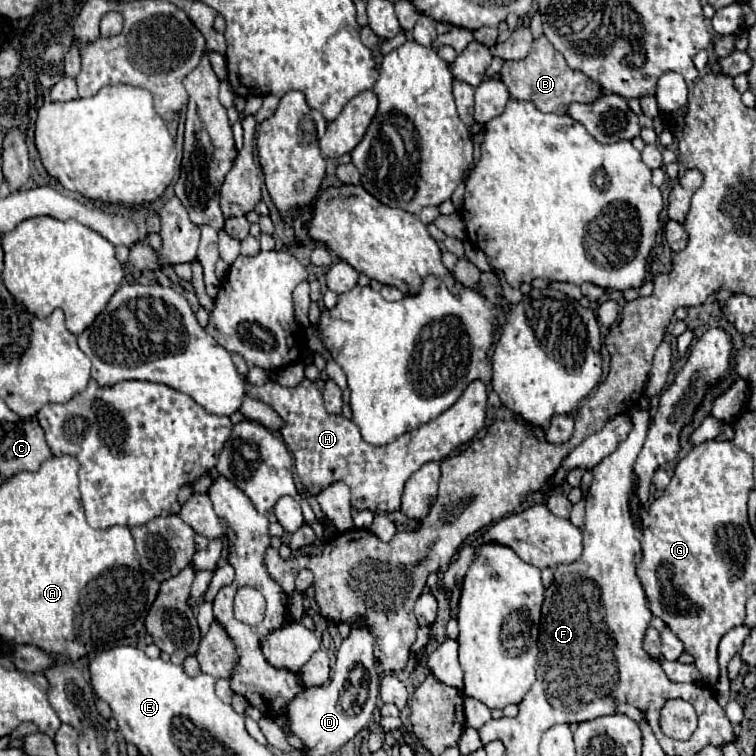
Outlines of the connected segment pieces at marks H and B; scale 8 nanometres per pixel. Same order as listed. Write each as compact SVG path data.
M308 379L298 387L284 387L278 381L256 387L246 381L246 395L270 405L284 419L284 427L280 429L282 439L294 455L294 465L302 485L312 495L318 495L323 487L335 481L344 481L352 491L352 507L358 511L368 509L372 513L400 511L404 483L410 475L414 475L424 463L446 459L460 445L472 441L472 437L484 427L488 399L486 385L474 381L450 409L430 423L404 433L388 445L374 447L360 437L358 427L350 419L332 415L324 409L322 393Z
M546 35L534 39L532 51L522 61L504 61L500 71L502 83L510 91L510 99L532 101L544 113L566 115L570 103L594 103L602 95L602 87L582 71L572 71L560 51L552 47Z

